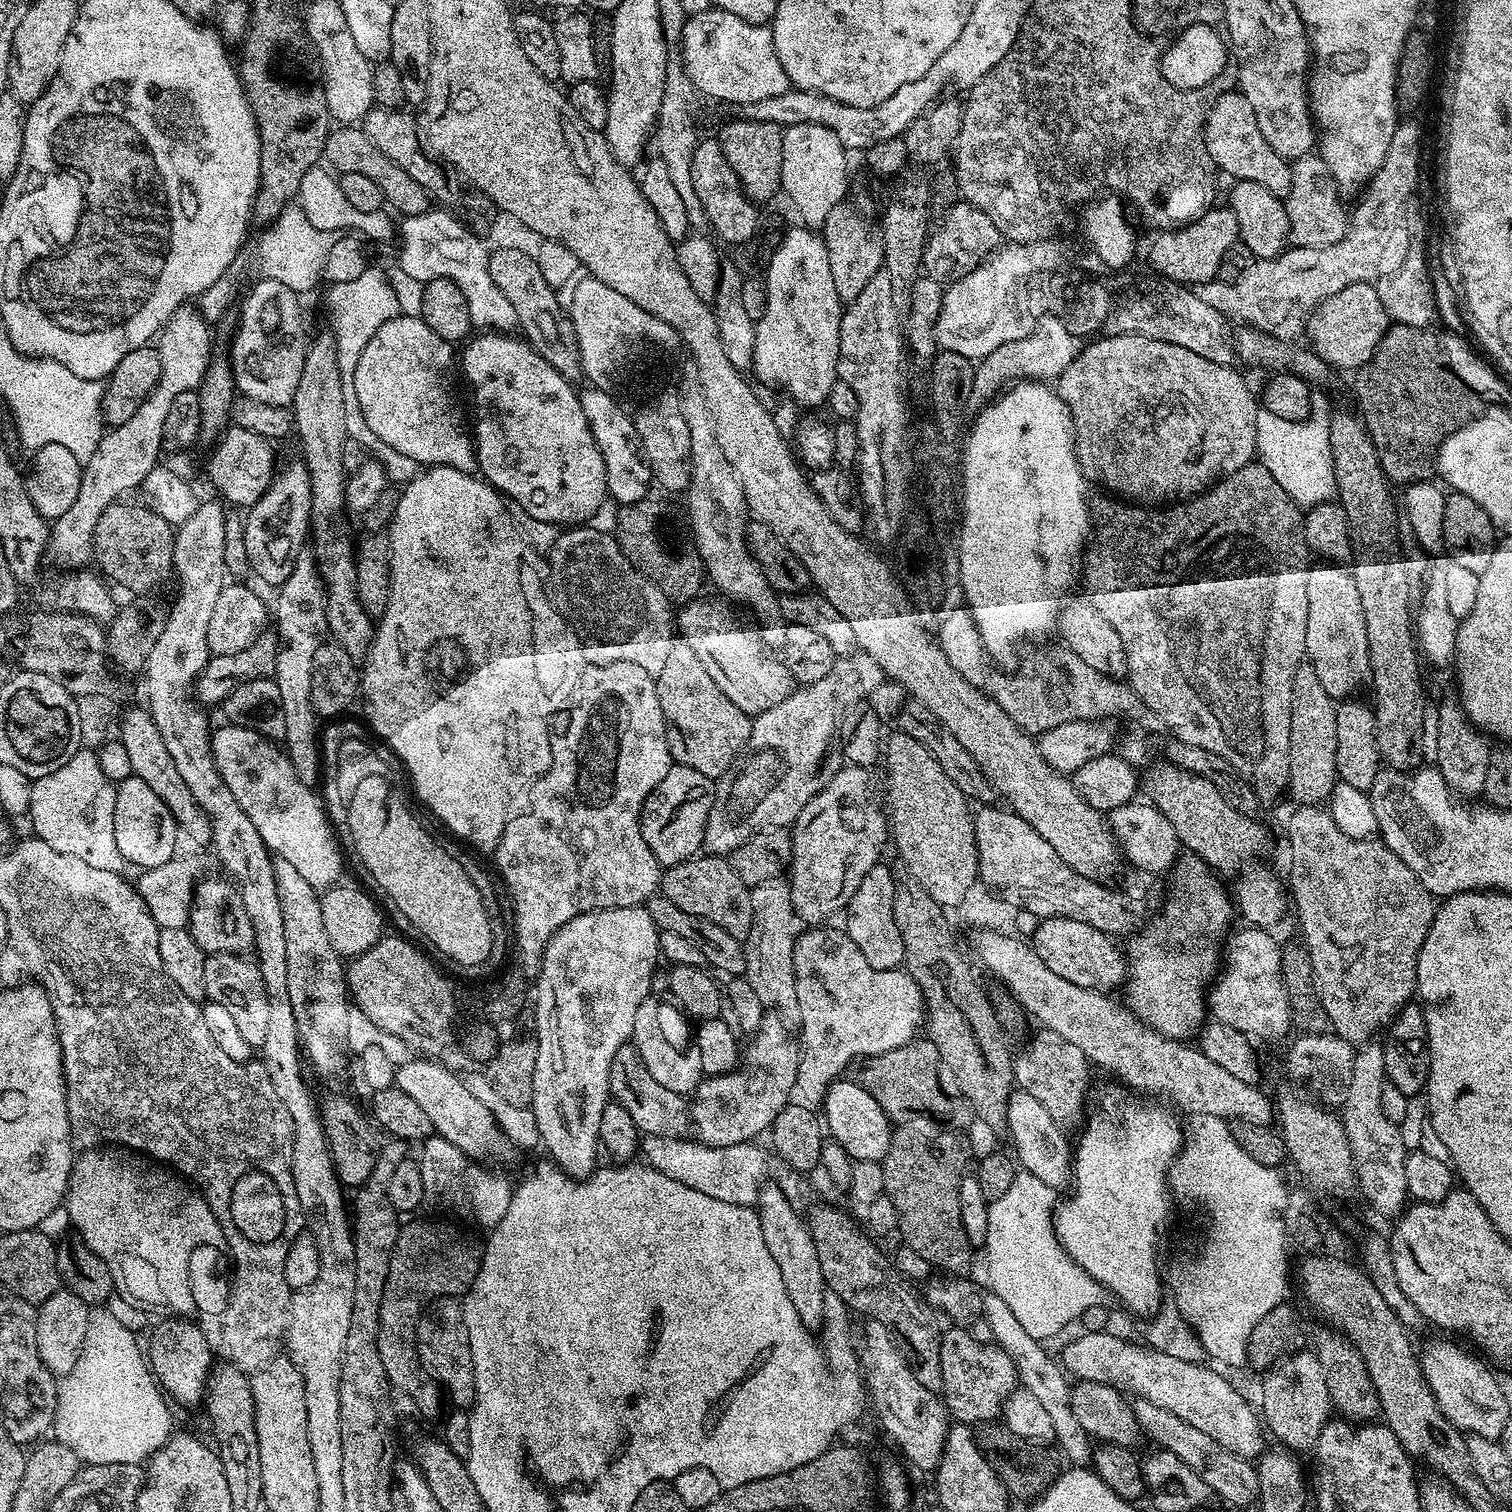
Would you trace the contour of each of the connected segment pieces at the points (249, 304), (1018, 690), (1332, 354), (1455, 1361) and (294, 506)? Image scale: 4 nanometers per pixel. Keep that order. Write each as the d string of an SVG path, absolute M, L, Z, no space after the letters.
M258 279L248 292L244 305L240 308L240 325L236 328L236 337L232 340L232 373L236 376L236 391L254 402L266 402L270 406L291 405L298 390L298 378L302 378L304 354L308 351L309 341L304 340L304 312L300 309L301 297L288 286L276 280Z
M1061 651L1061 656L1053 660L1040 660L1033 668L1025 672L1016 672L1013 676L1007 676L1007 671L1000 670L1000 673L992 680L990 695L992 699L1010 714L1010 718L1021 730L1033 738L1039 736L1046 730L1054 730L1054 726L1062 726L1062 722L1074 722L1075 720L1102 720L1111 721L1111 716L1136 716L1142 712L1142 705L1139 696L1132 691L1131 687L1123 679L1103 676L1094 666L1086 666L1082 658L1078 658L1073 652Z
M1375 283L1350 285L1341 293L1326 298L1319 309L1312 313L1308 318L1306 339L1309 340L1307 343L1311 351L1321 356L1325 364L1333 369L1355 370L1370 362L1378 342L1382 342L1389 327L1390 313L1382 298L1378 298Z
M1436 1340L1432 1344L1432 1352L1423 1353L1422 1367L1426 1382L1431 1386L1434 1398L1449 1422L1471 1435L1500 1439L1510 1419L1508 1396L1500 1389L1495 1374L1482 1361L1475 1360L1470 1353L1463 1352L1458 1345L1448 1340Z
M296 458L292 460L288 465L281 467L277 471L276 475L272 478L272 484L266 490L266 494L262 494L262 498L258 498L258 502L253 504L251 508L247 509L244 519L244 528L245 528L245 540L246 540L246 558L249 560L249 566L253 573L260 575L262 579L265 580L268 584L273 584L273 586L279 586L286 582L286 578L290 578L290 574L294 570L296 561L300 559L302 553L305 551L304 548L304 539L308 536L308 528L310 532L310 525L313 523L312 518L312 479L308 473L308 467L305 466L303 459Z

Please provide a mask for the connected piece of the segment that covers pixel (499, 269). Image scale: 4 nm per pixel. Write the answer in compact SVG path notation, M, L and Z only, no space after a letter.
M500 248L497 252L495 249L489 255L488 265L490 266L490 278L494 278L498 290L502 290L502 294L506 294L506 298L510 301L510 306L514 306L516 322L523 339L527 340L535 348L536 352L542 354L542 358L546 358L546 362L550 362L550 366L557 368L565 378L573 382L579 381L578 378L581 379L582 369L574 326L571 319L566 318L565 313L562 311L562 304L560 308L560 300L556 297L559 296L557 289L552 288L550 282L546 282L542 270L538 270L535 255L531 251L523 252L520 248Z

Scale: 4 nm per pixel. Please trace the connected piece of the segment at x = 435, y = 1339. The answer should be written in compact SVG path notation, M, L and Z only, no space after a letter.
M440 1298L428 1304L416 1330L417 1350L424 1369L437 1381L449 1401L452 1399L463 1410L471 1409L476 1391L463 1303L456 1298Z

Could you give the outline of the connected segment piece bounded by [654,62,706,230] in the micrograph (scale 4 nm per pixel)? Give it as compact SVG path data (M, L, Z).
M669 63L666 70L666 82L664 93L660 103L660 112L656 115L656 126L654 129L654 148L658 151L658 159L666 162L666 170L670 170L670 178L682 194L682 202L686 202L686 214L688 223L693 229L700 230L705 227L706 219L702 202L698 202L698 194L694 194L694 181L690 178L690 158L694 158L694 150L698 143L696 136L696 115L700 112L698 93L690 78L684 72L679 63Z

